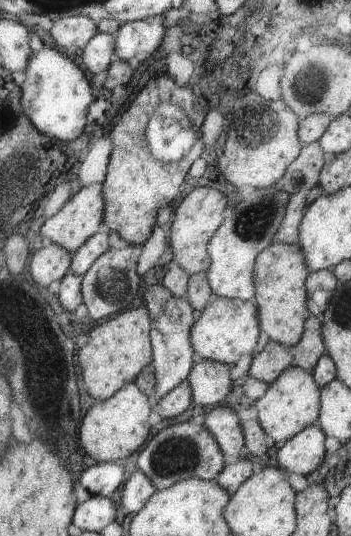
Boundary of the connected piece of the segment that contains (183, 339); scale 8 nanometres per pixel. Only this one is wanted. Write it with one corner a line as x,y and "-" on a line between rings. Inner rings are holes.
162,282
154,284
154,286
144,286
144,302
146,308
150,310
152,322
154,322
154,330
152,330
152,344
154,344
154,368
156,368
156,394
154,398
150,398
156,406
168,398
174,390
178,390
178,386
182,386
194,366
196,366
196,352
194,352
194,342
192,342
192,328
198,322
196,310
190,304
190,300
178,298
176,294
172,294

